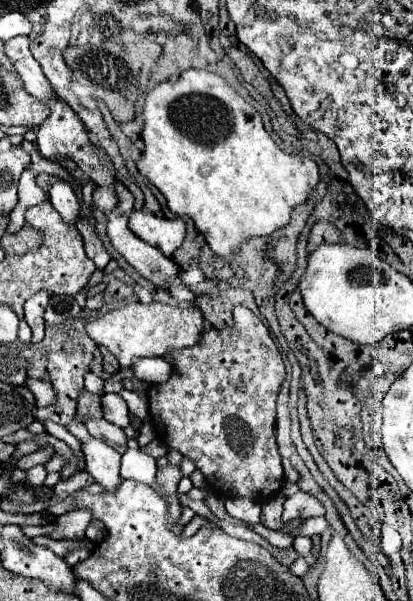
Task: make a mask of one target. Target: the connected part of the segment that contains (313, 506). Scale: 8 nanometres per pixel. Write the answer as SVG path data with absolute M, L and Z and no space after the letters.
M299 491L285 501L283 521L295 519L295 517L309 519L309 517L319 517L319 515L325 515L325 507L313 495L309 495L305 491Z

